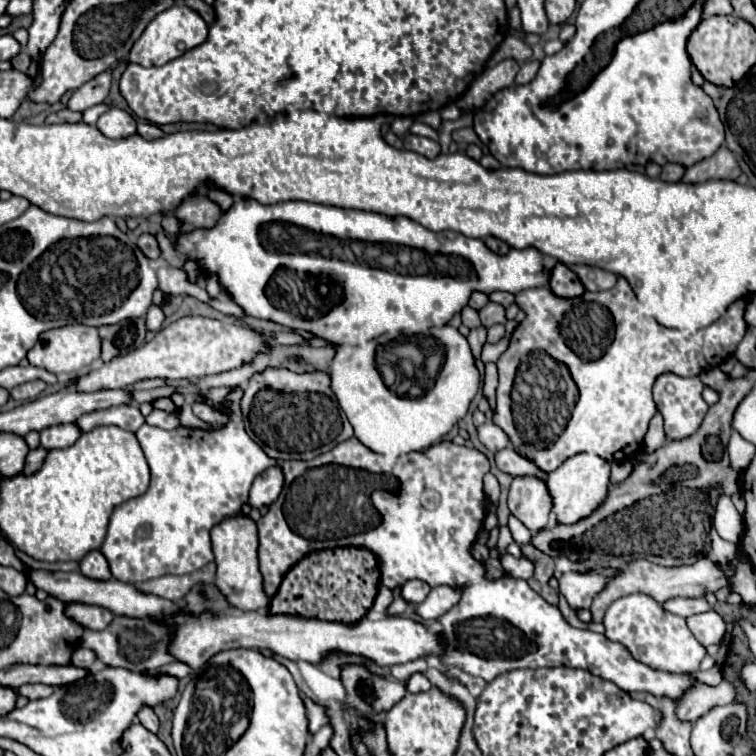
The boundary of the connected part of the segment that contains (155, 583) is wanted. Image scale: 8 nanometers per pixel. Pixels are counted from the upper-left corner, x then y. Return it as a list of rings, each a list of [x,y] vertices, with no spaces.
[[[205,566],[199,572],[185,574],[185,576],[161,576],[161,578],[153,578],[153,580],[137,584],[137,590],[141,590],[143,594],[153,594],[153,596],[165,598],[165,600],[179,600],[197,582],[213,582],[213,566],[211,568]]]

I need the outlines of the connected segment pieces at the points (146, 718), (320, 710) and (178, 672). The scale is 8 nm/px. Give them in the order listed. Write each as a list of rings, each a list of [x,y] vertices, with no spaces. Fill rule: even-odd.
[[[145,706],[139,714],[137,714],[137,718],[139,718],[139,722],[149,730],[149,732],[153,732],[153,734],[157,734],[157,728],[159,728],[159,720],[157,720],[157,716],[155,716],[155,712],[153,712],[153,708],[149,708],[149,706]]]
[[[305,698],[305,708],[307,708],[307,716],[309,716],[309,732],[315,734],[323,724],[329,722],[329,714],[327,714],[327,708],[313,702],[311,698]]]
[[[171,662],[169,666],[165,666],[165,670],[157,670],[157,672],[153,672],[153,674],[159,674],[159,672],[163,672],[163,674],[173,674],[173,676],[177,676],[177,678],[185,678],[187,674],[191,674],[191,670],[189,670],[189,666],[185,666],[185,662]]]

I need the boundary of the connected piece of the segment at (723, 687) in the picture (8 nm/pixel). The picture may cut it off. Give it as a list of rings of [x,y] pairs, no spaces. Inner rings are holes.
[[[725,678],[717,686],[707,686],[703,682],[697,682],[693,690],[685,690],[685,698],[681,698],[681,704],[677,706],[677,716],[681,720],[695,722],[699,716],[703,716],[713,706],[733,702],[735,696],[737,696],[735,686]]]

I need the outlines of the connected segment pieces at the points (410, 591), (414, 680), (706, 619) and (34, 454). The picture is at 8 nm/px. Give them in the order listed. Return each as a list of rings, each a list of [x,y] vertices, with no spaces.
[[[409,580],[403,584],[401,588],[401,596],[407,604],[417,604],[417,602],[423,602],[429,594],[431,586],[427,582],[421,582],[421,580]]]
[[[413,674],[407,682],[409,692],[425,692],[431,688],[431,682],[425,678],[425,674]]]
[[[707,610],[701,614],[689,616],[687,626],[703,646],[719,644],[725,634],[725,622],[715,610]]]
[[[39,446],[39,448],[35,448],[35,450],[29,450],[29,454],[27,454],[27,458],[25,458],[23,474],[33,474],[33,472],[37,472],[37,470],[41,468],[43,460],[45,460],[45,454],[47,454],[47,450],[45,450],[43,446]]]

